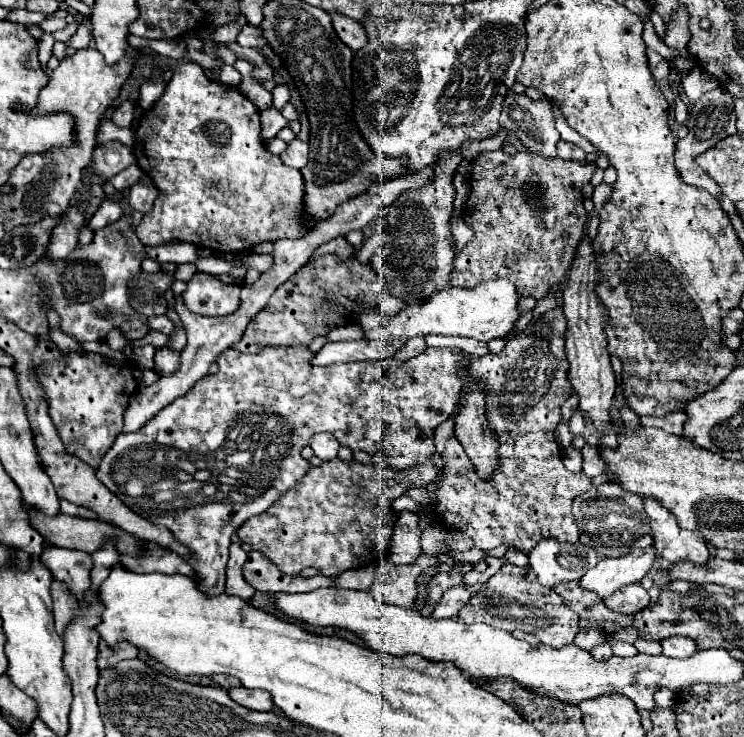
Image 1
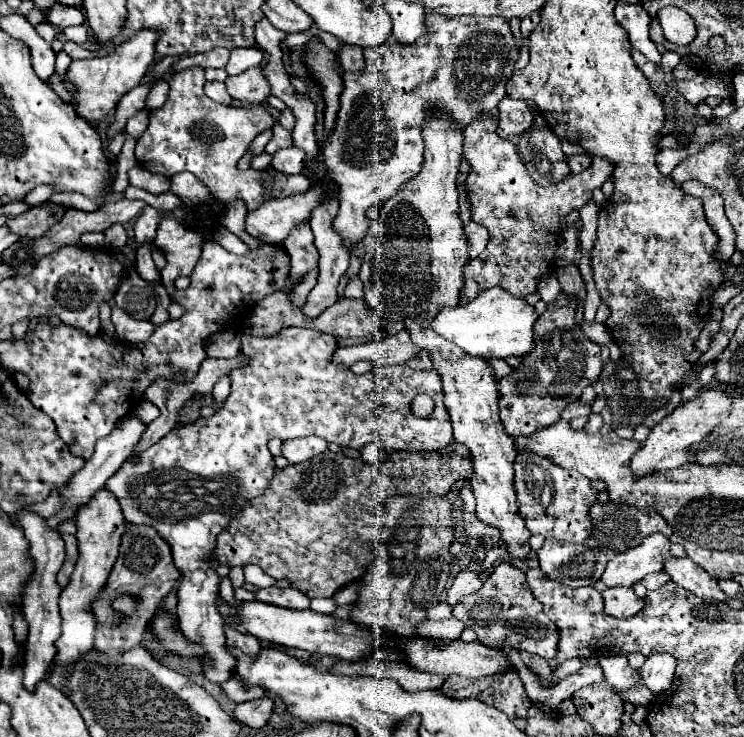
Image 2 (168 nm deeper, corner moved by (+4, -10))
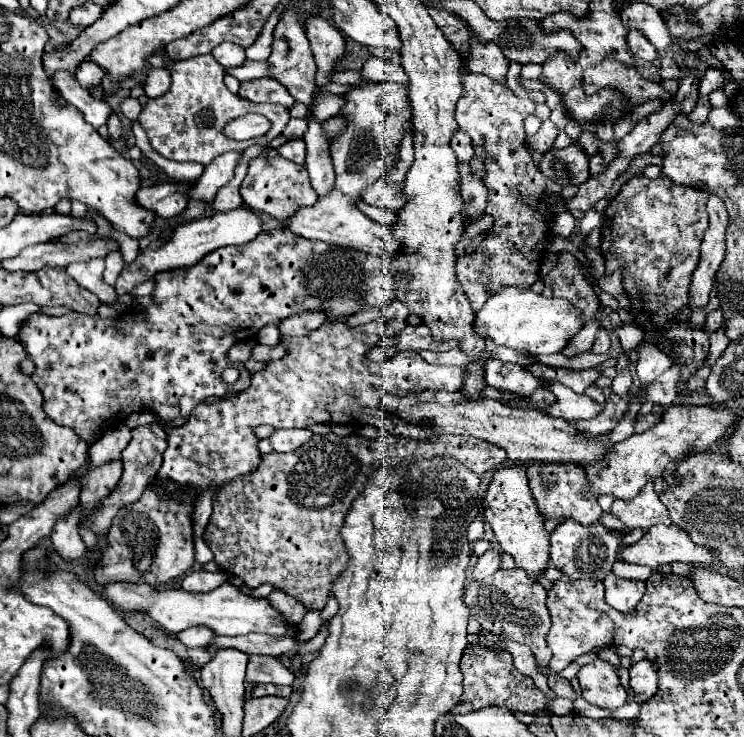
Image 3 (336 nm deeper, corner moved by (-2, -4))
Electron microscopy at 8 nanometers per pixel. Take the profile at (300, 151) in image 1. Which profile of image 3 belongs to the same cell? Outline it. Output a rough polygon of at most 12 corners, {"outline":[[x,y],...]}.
{"outline":[[289,140],[277,152],[295,164],[305,164],[305,142]]}

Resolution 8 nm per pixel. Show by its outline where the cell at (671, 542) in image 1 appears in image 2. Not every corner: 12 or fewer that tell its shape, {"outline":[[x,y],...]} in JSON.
{"outline":[[671,558],[665,572],[681,588],[717,602],[725,592],[699,564]]}

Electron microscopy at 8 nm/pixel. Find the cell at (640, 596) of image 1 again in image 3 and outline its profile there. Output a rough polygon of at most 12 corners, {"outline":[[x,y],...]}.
{"outline":[[605,576],[607,604],[633,612],[645,594],[645,582]]}

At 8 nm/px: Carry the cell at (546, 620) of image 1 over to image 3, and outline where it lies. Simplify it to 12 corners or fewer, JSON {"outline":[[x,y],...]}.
{"outline":[[523,568],[467,584],[485,632],[551,656],[547,590]]}

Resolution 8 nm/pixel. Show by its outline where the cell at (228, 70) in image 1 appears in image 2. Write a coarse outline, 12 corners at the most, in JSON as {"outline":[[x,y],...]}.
{"outline":[[261,68],[225,80],[231,98],[265,104],[271,88]]}

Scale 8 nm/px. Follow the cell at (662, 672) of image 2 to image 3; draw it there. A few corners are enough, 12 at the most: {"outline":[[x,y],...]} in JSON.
{"outline":[[641,660],[629,670],[635,700],[657,692],[659,666]]}

